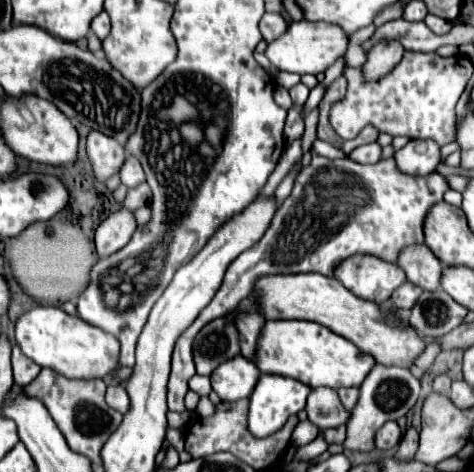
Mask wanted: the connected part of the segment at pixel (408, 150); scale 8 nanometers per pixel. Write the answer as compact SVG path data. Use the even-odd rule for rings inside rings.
M409 140L407 146L395 154L395 160L397 160L399 170L403 170L405 174L425 176L425 174L435 172L435 166L441 162L441 146L435 140Z

